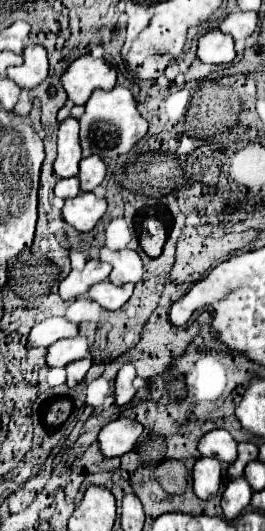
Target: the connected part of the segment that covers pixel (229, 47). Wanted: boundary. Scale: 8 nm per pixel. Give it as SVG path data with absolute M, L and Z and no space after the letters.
M212 30L198 40L198 58L204 64L230 64L236 58L234 40L220 30Z

